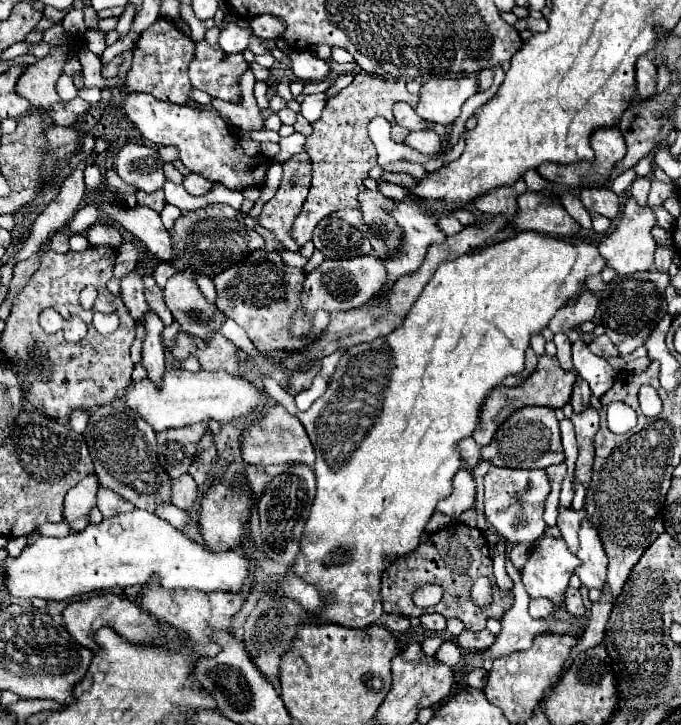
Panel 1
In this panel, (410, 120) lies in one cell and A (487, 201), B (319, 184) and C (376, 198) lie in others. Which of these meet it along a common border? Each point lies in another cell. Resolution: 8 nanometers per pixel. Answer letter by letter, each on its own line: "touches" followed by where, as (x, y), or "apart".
A: apart
B: touches (394, 117)
C: apart

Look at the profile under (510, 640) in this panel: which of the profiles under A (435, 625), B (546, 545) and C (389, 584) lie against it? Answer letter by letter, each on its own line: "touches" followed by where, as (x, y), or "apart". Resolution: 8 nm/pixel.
A: apart
B: touches (524, 585)
C: touches (508, 607)

